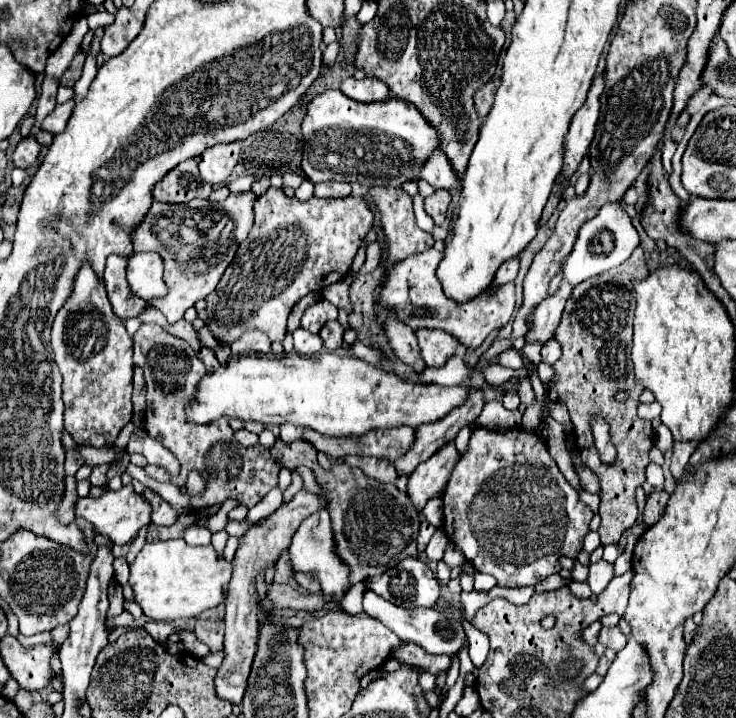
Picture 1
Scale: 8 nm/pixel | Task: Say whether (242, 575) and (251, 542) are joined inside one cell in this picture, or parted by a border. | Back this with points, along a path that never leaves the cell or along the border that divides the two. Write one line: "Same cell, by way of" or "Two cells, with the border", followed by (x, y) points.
Same cell, by way of (251, 561)

